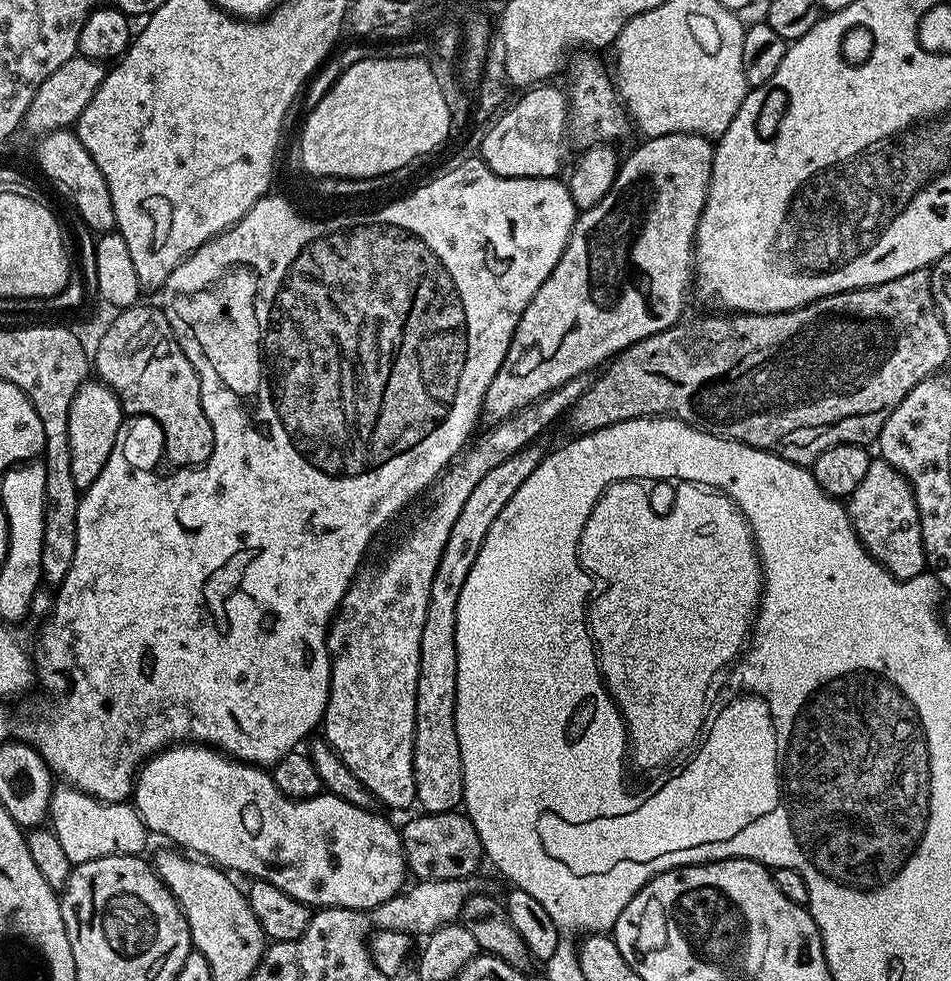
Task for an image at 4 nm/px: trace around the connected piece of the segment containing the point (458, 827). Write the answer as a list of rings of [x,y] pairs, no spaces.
[[[463,811],[419,814],[400,828],[407,871],[421,880],[466,880],[475,877],[476,867],[485,859],[478,830]]]

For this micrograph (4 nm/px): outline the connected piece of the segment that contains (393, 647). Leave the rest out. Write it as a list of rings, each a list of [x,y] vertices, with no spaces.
[[[587,375],[570,378],[570,382],[562,382],[562,386],[558,386],[558,390],[554,390],[534,402],[530,402],[530,406],[518,410],[513,416],[507,416],[504,420],[495,421],[490,426],[492,428],[488,429],[480,438],[478,436],[460,456],[440,473],[438,481],[431,491],[431,494],[433,494],[428,500],[428,509],[409,526],[408,538],[398,541],[389,550],[388,557],[373,572],[364,570],[357,575],[356,579],[348,587],[348,592],[344,595],[344,601],[341,602],[334,619],[331,621],[328,634],[328,650],[332,655],[332,674],[328,677],[328,701],[326,702],[326,710],[324,711],[324,719],[322,721],[322,736],[336,752],[338,758],[353,772],[354,777],[376,795],[376,799],[381,805],[389,804],[392,808],[408,808],[416,804],[414,726],[416,725],[416,695],[418,694],[418,662],[420,661],[420,647],[422,646],[422,625],[426,623],[426,606],[430,606],[430,582],[434,582],[434,570],[438,570],[438,562],[442,558],[442,550],[446,550],[446,538],[450,538],[450,529],[454,527],[458,514],[462,514],[462,506],[466,506],[466,498],[470,498],[471,492],[474,491],[474,486],[478,486],[478,482],[482,482],[482,478],[486,478],[486,474],[490,474],[490,470],[494,470],[494,466],[499,466],[502,462],[506,462],[506,458],[510,458],[510,454],[518,454],[518,450],[522,450],[527,444],[537,443],[541,439],[540,435],[559,416],[561,419],[574,406],[574,402],[578,402],[578,398],[582,398],[582,394],[586,394],[589,383],[590,380]]]

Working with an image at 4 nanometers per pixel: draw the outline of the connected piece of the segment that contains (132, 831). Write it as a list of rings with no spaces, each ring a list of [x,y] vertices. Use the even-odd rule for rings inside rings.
[[[60,786],[52,793],[48,807],[50,827],[66,849],[66,858],[75,866],[94,858],[139,856],[148,844],[150,833],[131,803],[111,804],[71,786]]]

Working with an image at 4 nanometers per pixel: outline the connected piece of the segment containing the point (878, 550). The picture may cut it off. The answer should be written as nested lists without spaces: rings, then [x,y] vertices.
[[[872,459],[866,470],[866,478],[862,478],[852,495],[847,497],[846,507],[856,537],[864,543],[864,548],[876,559],[876,563],[887,572],[899,580],[905,580],[925,571],[922,526],[912,487],[897,468],[890,466],[890,462]]]

